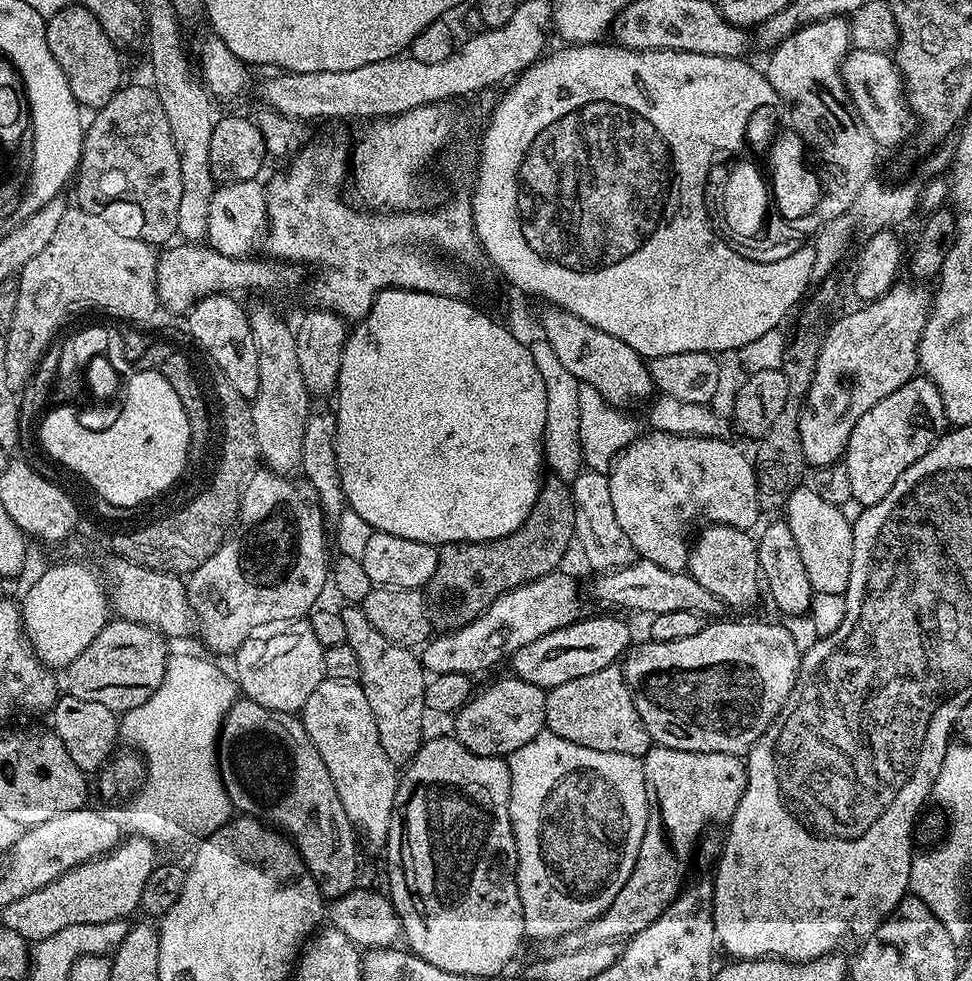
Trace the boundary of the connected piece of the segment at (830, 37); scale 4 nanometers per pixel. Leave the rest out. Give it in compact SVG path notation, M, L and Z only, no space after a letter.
M831 16L813 24L804 24L796 32L792 32L785 40L771 49L766 67L768 82L777 97L806 98L812 90L804 82L842 82L840 64L850 51L848 38L849 21L842 16Z

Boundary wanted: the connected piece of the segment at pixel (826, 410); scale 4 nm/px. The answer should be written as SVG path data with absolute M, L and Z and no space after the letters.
M897 282L881 300L865 303L861 307L864 308L861 312L848 312L845 316L838 317L836 324L827 325L822 336L816 373L810 382L800 418L802 454L813 469L837 463L843 457L858 418L862 418L862 414L866 414L870 406L878 406L882 398L894 394L894 390L906 386L906 382L910 382L917 375L920 363L918 346L922 338L922 330L926 326L928 316L932 313L933 293L929 289L927 292L920 285L923 283L912 283L916 284Z

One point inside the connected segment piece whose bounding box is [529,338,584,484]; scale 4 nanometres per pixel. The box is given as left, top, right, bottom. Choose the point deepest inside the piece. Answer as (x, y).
(562, 445)

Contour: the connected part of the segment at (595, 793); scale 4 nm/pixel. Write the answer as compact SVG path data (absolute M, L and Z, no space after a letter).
M547 730L540 732L534 742L526 742L526 746L518 746L506 758L510 774L510 822L516 839L516 881L518 894L522 898L522 914L524 915L524 931L536 940L559 941L561 936L570 934L592 920L601 916L618 898L618 890L626 886L626 878L634 870L634 862L638 858L638 850L642 846L642 836L646 834L648 825L648 791L644 781L644 766L639 756L630 754L614 754L606 750L590 750L590 746L578 746L574 742L566 742L566 738L558 738L558 734Z

